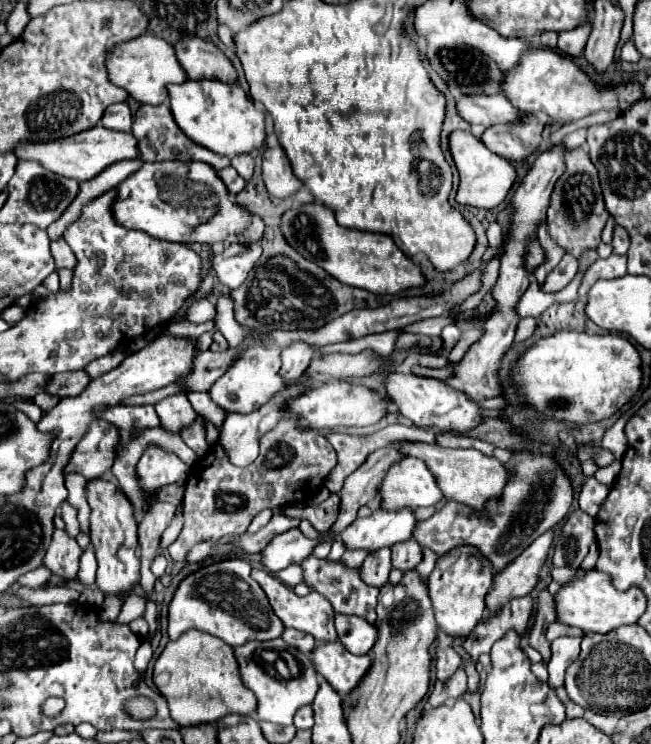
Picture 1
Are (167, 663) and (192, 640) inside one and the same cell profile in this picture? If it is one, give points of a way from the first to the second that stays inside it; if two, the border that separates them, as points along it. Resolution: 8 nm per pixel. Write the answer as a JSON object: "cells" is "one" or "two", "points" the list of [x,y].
{"cells":"one","points":[[179,653]]}

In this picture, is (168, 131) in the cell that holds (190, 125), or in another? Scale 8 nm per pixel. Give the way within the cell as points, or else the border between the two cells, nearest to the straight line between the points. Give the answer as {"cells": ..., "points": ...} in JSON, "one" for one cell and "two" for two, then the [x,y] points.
{"cells":"two","points":[[168,102],[175,123],[189,139],[219,155],[230,158]]}

